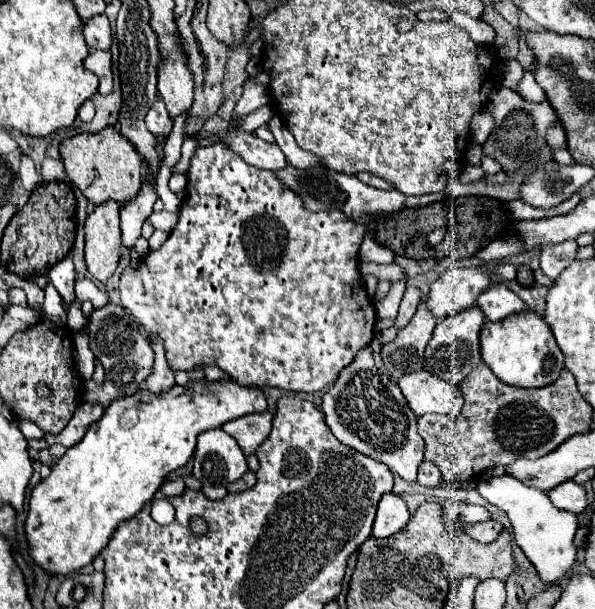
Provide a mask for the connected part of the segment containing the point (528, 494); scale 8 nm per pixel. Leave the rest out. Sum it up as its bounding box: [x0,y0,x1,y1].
[478,479,578,585]

